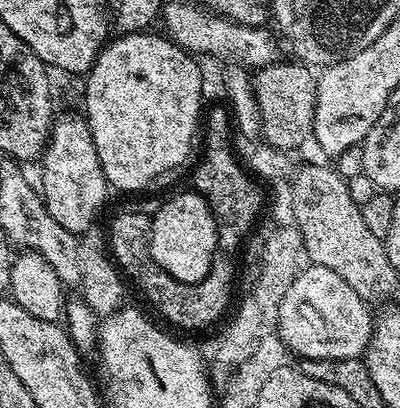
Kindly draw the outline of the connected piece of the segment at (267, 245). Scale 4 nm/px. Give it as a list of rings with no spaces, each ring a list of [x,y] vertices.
[[[287,223],[269,233],[262,249],[260,273],[252,289],[243,299],[236,317],[217,337],[199,346],[199,355],[207,366],[207,374],[215,388],[224,388],[235,369],[258,351],[259,344],[269,339],[270,335],[277,333],[280,306],[283,305],[284,297],[287,296],[294,277],[303,268],[305,256],[303,237],[293,224]]]

